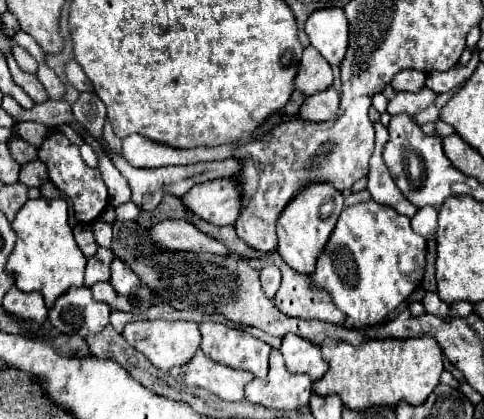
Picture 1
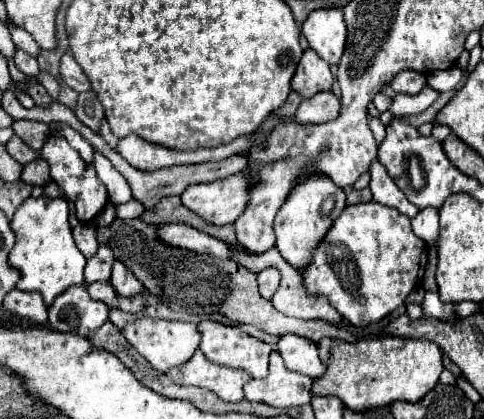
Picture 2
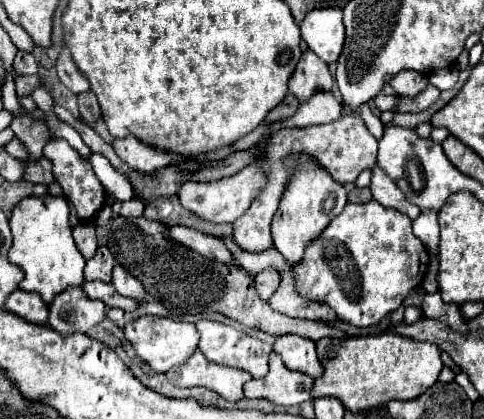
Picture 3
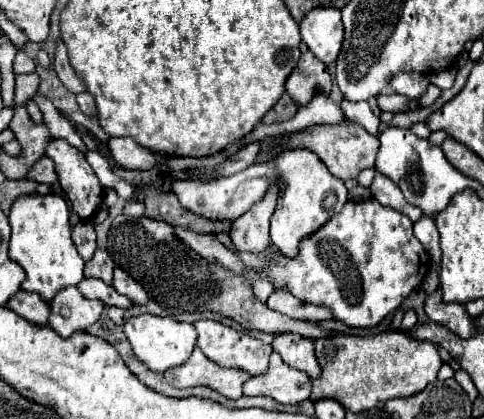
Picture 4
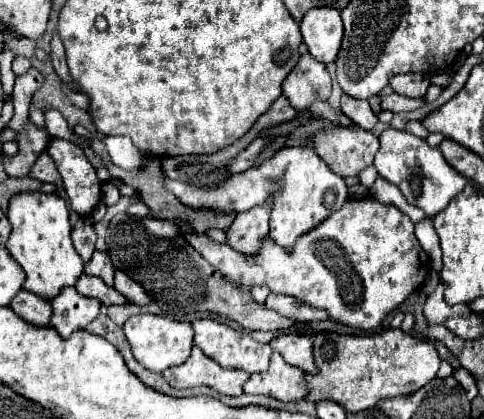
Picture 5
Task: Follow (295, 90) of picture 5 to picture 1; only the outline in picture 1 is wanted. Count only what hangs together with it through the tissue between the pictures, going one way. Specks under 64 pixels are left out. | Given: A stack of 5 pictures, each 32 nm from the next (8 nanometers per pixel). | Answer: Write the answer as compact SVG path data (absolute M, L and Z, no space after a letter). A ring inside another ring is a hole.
M312 48L304 50L304 56L298 66L298 74L294 78L294 88L304 96L312 96L316 92L328 90L332 86L332 70L330 64Z

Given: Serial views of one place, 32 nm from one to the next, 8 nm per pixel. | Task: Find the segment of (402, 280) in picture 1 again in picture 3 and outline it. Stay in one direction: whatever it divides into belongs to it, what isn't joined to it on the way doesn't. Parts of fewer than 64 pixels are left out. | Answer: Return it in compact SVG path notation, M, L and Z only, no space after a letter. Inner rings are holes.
M376 200L364 204L348 202L344 210L320 232L318 238L308 242L304 250L304 258L296 264L290 264L290 272L294 278L294 288L306 300L314 300L320 304L328 304L336 316L352 326L374 326L386 314L394 312L404 298L414 290L428 268L428 252L424 244L412 234L412 220L394 208L386 208Z

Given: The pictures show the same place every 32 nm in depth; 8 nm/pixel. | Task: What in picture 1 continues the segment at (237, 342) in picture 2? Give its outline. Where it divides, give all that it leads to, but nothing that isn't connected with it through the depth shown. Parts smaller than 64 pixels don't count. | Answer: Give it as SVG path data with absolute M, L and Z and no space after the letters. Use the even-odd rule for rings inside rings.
M202 322L202 352L224 366L252 372L256 378L264 378L268 374L268 354L272 350L270 344L246 334L238 328L226 328L224 324Z

